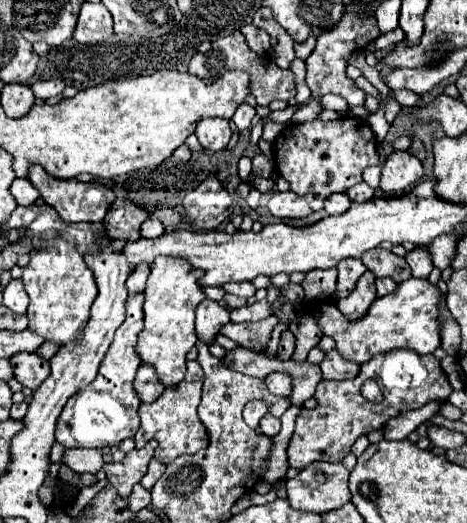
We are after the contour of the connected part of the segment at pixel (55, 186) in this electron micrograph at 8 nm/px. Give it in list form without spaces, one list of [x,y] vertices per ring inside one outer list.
[[[31,166],[29,168],[29,180],[41,192],[41,198],[45,200],[45,204],[53,206],[65,222],[93,222],[93,224],[99,224],[99,222],[103,222],[111,202],[115,200],[113,190],[103,186],[103,184],[79,182],[75,178],[59,180],[59,178],[53,178],[53,176],[45,174],[45,170],[41,170],[41,166]]]

